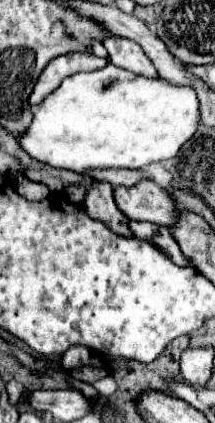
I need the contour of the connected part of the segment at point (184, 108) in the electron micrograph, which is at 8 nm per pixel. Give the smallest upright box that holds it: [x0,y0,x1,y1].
[17,65,199,173]

